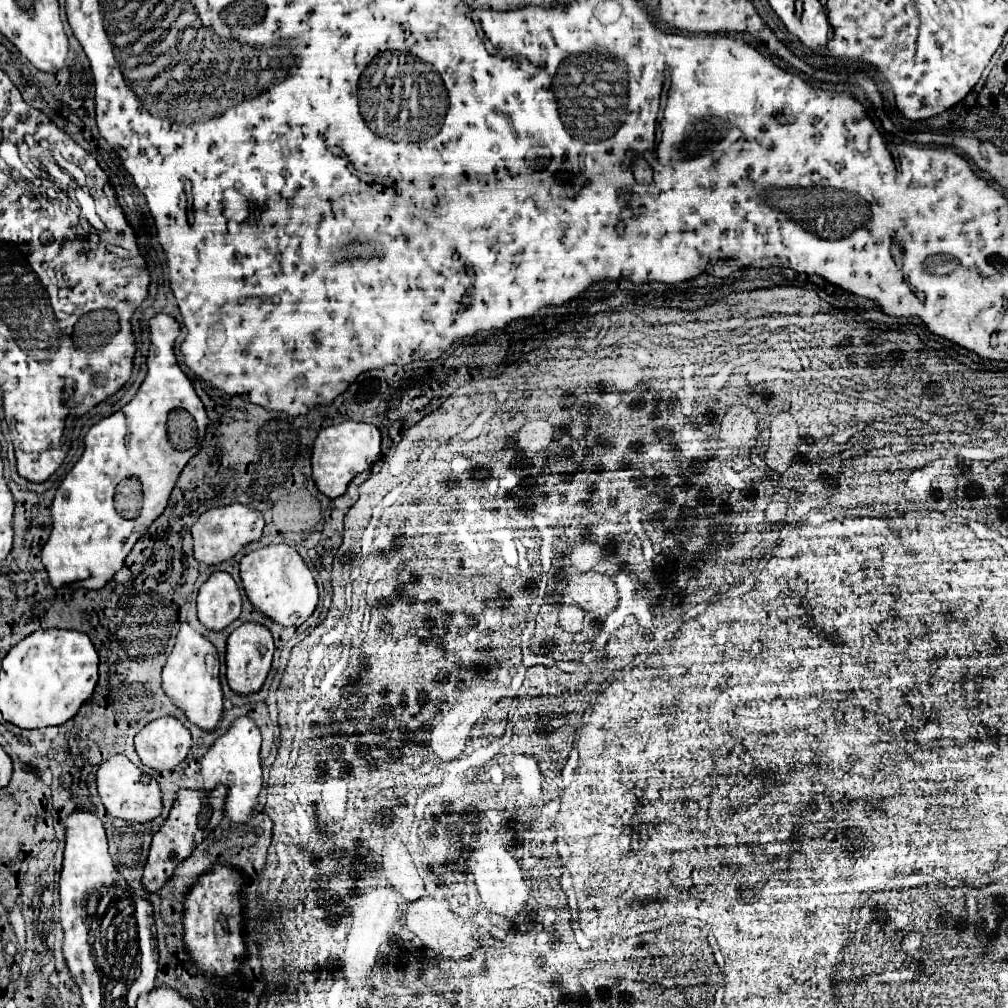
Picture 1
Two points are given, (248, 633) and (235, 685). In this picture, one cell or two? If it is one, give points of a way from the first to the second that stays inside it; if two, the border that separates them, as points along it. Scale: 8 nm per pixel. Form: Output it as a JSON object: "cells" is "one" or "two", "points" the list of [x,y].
{"cells":"one","points":[[237,643]]}

